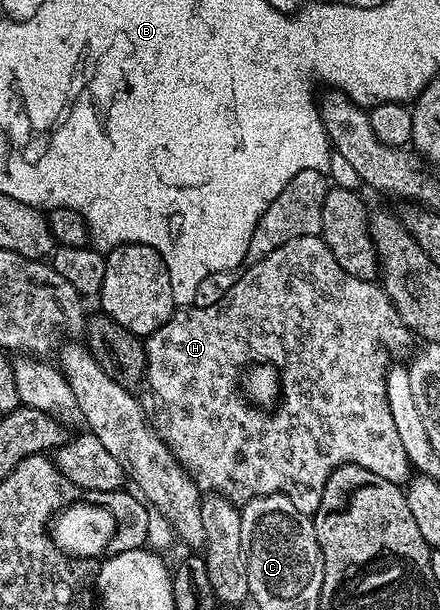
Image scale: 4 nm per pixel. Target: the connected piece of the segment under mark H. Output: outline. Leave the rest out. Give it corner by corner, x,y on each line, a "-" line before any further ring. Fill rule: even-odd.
321,235
316,236
301,236
300,238
292,238
292,242
284,242
284,246
280,246
276,250
272,250
272,254
268,254
262,260
255,260
241,273
242,277
235,279
230,287
225,289
220,298
220,302
216,302
212,306
204,306
203,308
196,308
193,306
182,306
175,311
173,316
168,318
168,322
164,322
164,326
160,326
160,330
156,330
150,336
145,337
146,349
146,368
144,375
144,384
150,387
150,396
143,395
141,397
142,407
146,411
146,418
156,430
156,434
168,446
168,450
172,450
172,454
180,462
180,466
184,466
184,470
193,478
194,483
198,485
199,489
205,490
210,494
217,494
228,498
233,504
239,506
246,504
254,496
267,496
268,494
276,494
277,492
288,497
292,502
292,506
296,506
296,510
300,510
304,515
313,517
314,511
320,506
320,498
324,494
324,486
328,482
328,478
340,466
345,464
358,464
362,468
372,470
372,474
380,474
380,478
388,478
388,482
402,486
409,481
412,475
410,467
410,459
404,454
404,445
400,443
400,434
396,434
396,426
392,422
392,414
388,410
388,400
386,398
386,374
388,371
388,363
386,364
386,352
398,352
401,348
406,348
412,341
412,333
406,327
405,322
400,318
400,314
396,310
394,303
388,298
386,289
382,287
381,283
374,280
361,280
352,274
348,274
338,262
336,258
332,258
332,252
328,250
328,246
323,242
-
257,363
272,364
277,369
278,378
280,381
280,399
277,401
276,407
273,410
259,410
241,391
238,392
234,387
239,387
240,377
243,375
244,369
247,366
253,366

